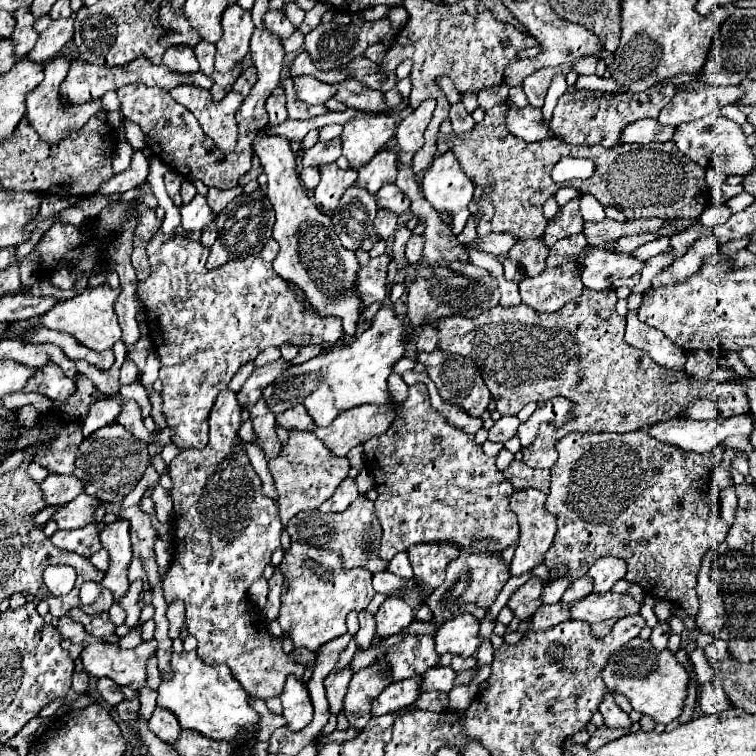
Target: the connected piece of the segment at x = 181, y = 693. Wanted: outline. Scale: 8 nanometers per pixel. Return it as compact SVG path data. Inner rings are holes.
M183 651L181 655L173 653L171 665L173 679L161 683L157 705L173 711L179 719L181 729L193 729L213 741L229 743L237 741L241 731L247 735L247 739L259 731L259 713L249 705L251 695L231 675L229 667L205 665L195 651Z

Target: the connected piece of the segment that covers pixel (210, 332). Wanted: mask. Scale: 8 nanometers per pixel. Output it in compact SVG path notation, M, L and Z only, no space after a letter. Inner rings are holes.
M161 159L151 161L147 183L153 189L153 195L159 199L159 207L165 209L165 219L159 229L159 233L149 241L147 245L147 257L151 261L151 275L149 279L139 283L139 295L143 299L143 305L147 309L147 325L149 335L155 345L155 351L161 361L161 373L159 379L163 381L163 413L167 417L167 425L175 431L173 443L177 443L179 449L203 449L207 443L209 433L209 411L217 399L217 395L227 389L229 381L237 373L237 369L249 361L255 361L255 357L267 349L267 347L279 347L283 343L291 343L297 347L315 345L315 343L335 343L343 335L343 327L339 319L333 317L317 317L307 311L305 307L305 295L297 291L291 283L285 283L275 271L273 271L273 259L279 253L279 243L269 239L265 247L247 259L235 259L225 263L219 269L207 269L205 267L205 247L199 241L191 241L185 235L175 235L175 229L181 223L179 207L171 201L171 197L165 191L163 175L167 167L161 163Z

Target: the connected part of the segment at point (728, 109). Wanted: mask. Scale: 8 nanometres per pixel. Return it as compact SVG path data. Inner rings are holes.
M727 105L723 107L723 109L721 109L721 114L737 123L739 126L742 126L746 122L745 114L740 111L736 105Z

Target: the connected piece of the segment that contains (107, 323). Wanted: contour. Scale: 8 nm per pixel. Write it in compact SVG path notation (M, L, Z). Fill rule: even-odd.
M99 285L93 289L85 289L77 297L69 301L59 301L49 313L43 315L41 325L47 329L63 331L75 337L77 343L93 349L93 351L105 351L111 349L115 341L121 339L121 327L117 323L115 315L115 301L119 297L121 289L111 289L109 285Z

